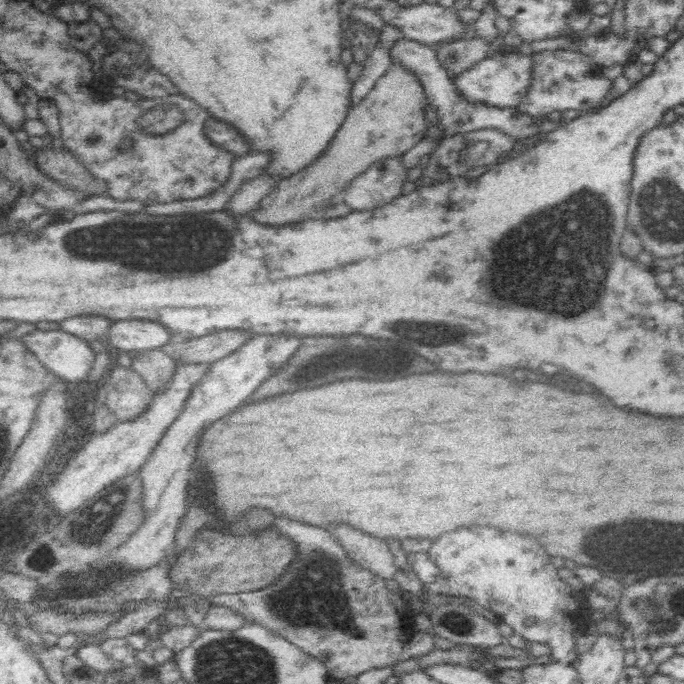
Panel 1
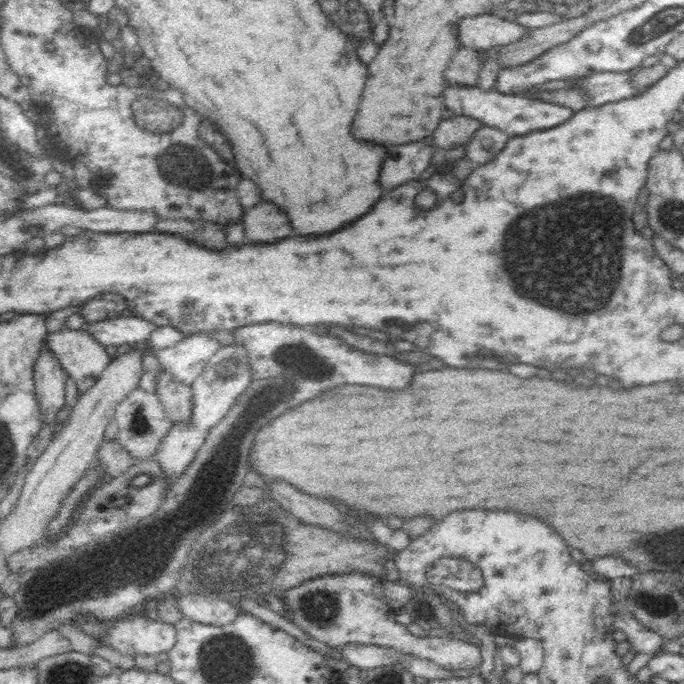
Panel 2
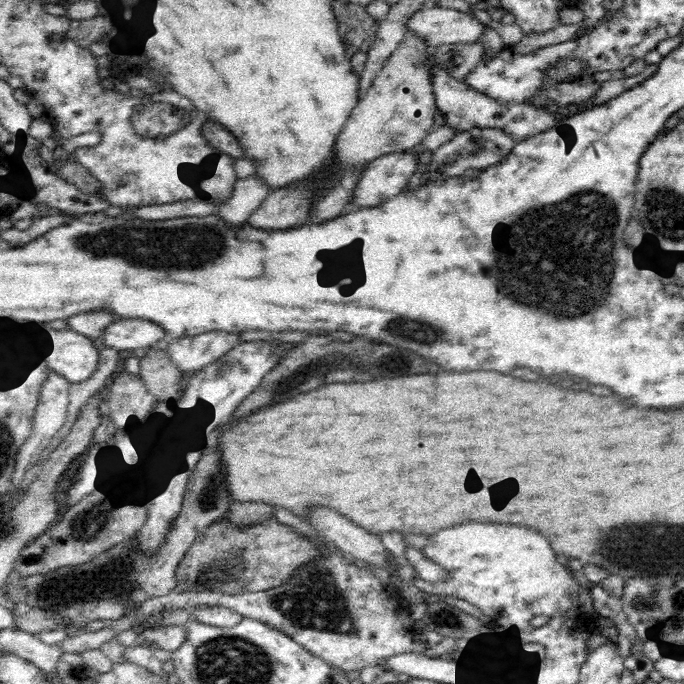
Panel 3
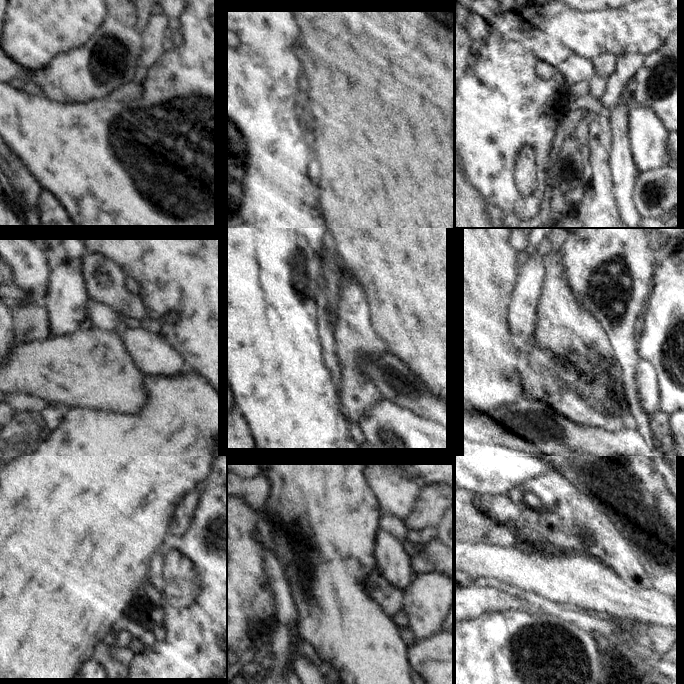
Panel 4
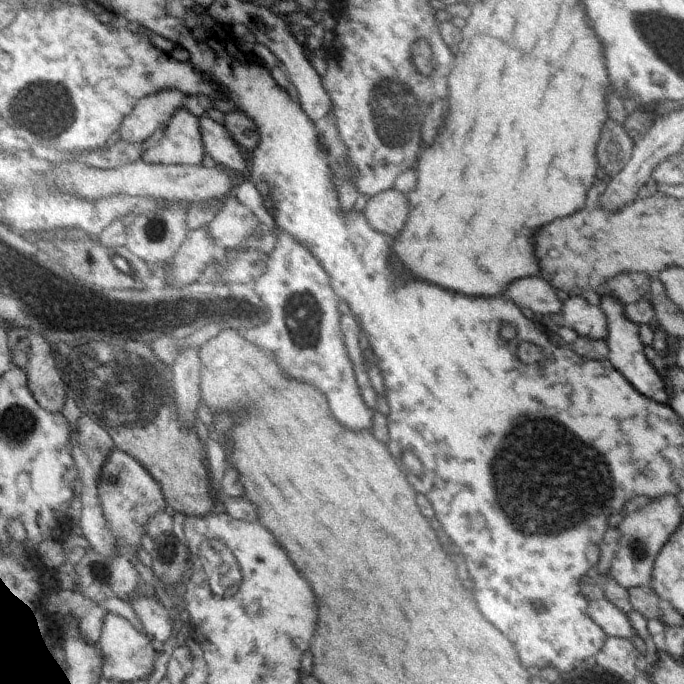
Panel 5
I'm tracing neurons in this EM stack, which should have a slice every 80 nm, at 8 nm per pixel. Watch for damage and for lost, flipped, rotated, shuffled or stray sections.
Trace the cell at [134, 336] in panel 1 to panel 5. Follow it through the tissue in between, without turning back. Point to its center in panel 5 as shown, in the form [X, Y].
[217, 144]

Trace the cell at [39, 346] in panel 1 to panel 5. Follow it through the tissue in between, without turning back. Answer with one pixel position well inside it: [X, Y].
[181, 144]

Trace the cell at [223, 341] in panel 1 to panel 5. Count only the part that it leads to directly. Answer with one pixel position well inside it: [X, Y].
[235, 224]

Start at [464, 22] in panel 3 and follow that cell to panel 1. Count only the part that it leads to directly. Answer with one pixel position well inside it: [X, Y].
[429, 24]

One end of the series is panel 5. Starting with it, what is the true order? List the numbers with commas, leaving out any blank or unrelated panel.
5, 2, 4, 3, 1

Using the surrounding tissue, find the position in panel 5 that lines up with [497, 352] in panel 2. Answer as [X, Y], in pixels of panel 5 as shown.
[423, 475]

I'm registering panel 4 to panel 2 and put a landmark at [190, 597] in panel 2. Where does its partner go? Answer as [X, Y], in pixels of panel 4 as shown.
[638, 412]

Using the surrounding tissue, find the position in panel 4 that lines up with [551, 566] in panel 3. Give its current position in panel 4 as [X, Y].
[486, 75]

